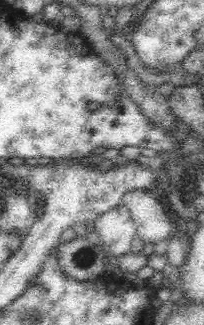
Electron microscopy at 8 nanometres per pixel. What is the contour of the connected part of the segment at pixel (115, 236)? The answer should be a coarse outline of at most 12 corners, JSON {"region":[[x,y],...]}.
{"region":[[121,205],[94,221],[109,256],[132,253],[137,225]]}

